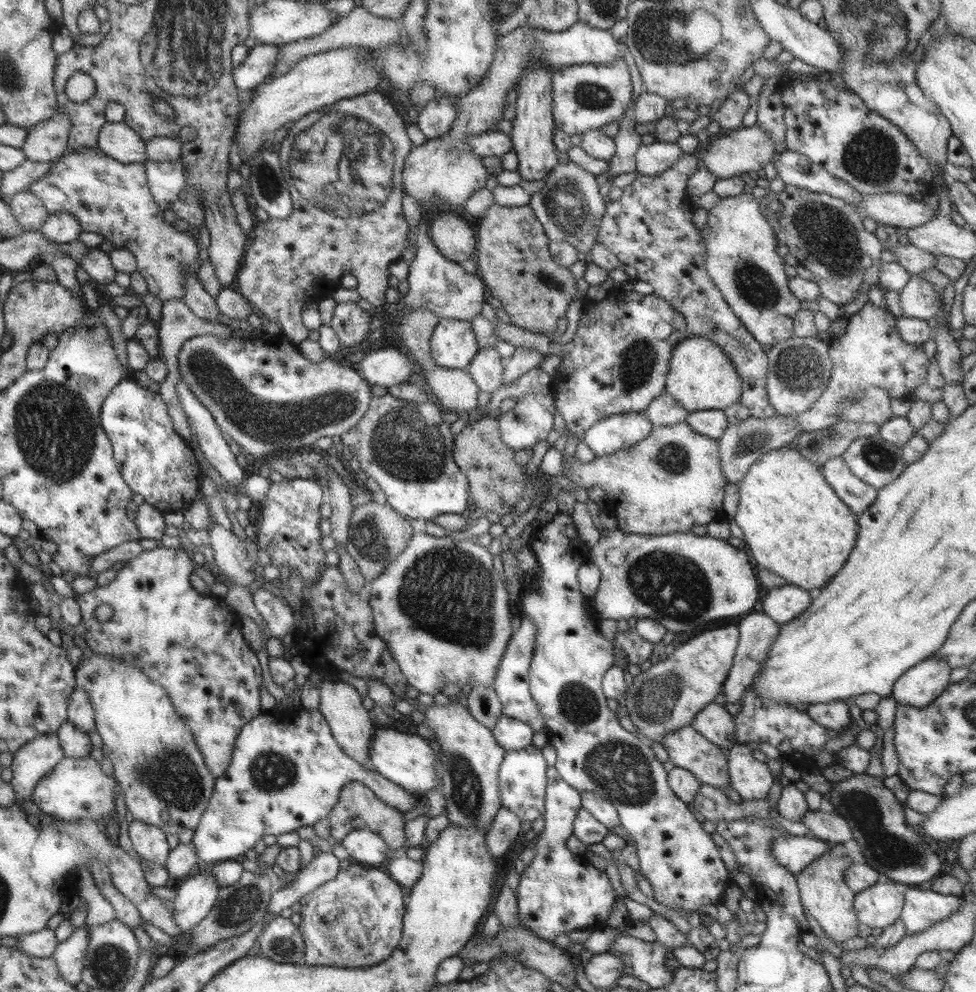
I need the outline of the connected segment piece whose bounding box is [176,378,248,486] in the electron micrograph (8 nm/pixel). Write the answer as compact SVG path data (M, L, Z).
M182 378L176 384L176 391L187 422L195 430L193 436L198 441L203 457L207 459L213 472L221 476L225 486L237 486L248 473L235 461L236 456L229 449L211 413L195 398Z

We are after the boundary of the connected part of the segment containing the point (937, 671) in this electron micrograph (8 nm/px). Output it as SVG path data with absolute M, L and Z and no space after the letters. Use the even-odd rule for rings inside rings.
M927 657L908 668L894 683L891 696L912 707L927 706L949 684L951 667L939 657Z

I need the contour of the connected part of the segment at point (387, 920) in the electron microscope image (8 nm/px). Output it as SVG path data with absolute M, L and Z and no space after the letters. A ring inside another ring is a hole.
M352 862L346 869L339 868L333 880L325 881L301 898L299 933L305 943L304 964L337 968L367 968L389 958L402 934L404 913L401 886L378 867Z

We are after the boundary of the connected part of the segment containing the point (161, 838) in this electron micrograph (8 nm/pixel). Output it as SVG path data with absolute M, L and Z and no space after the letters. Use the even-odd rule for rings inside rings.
M133 819L127 826L127 832L133 850L139 857L154 860L164 866L170 850L165 841L166 834L160 828Z

